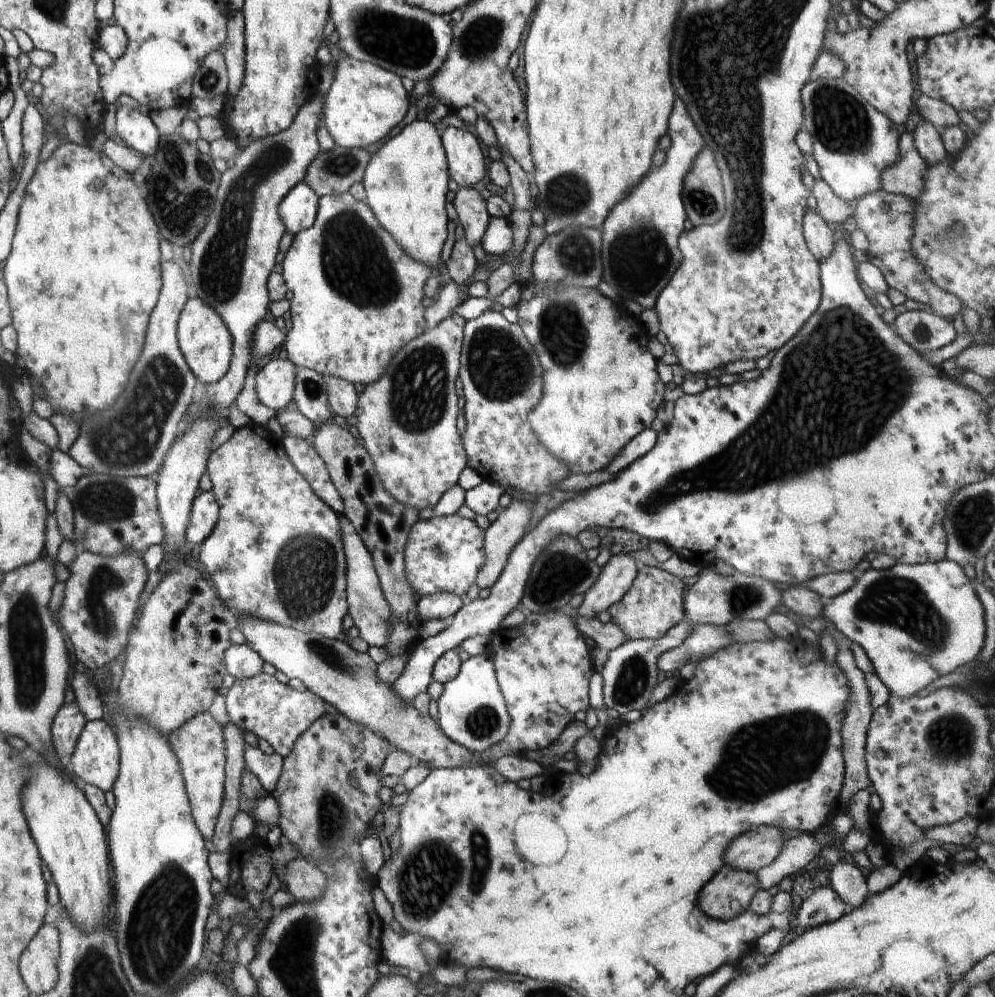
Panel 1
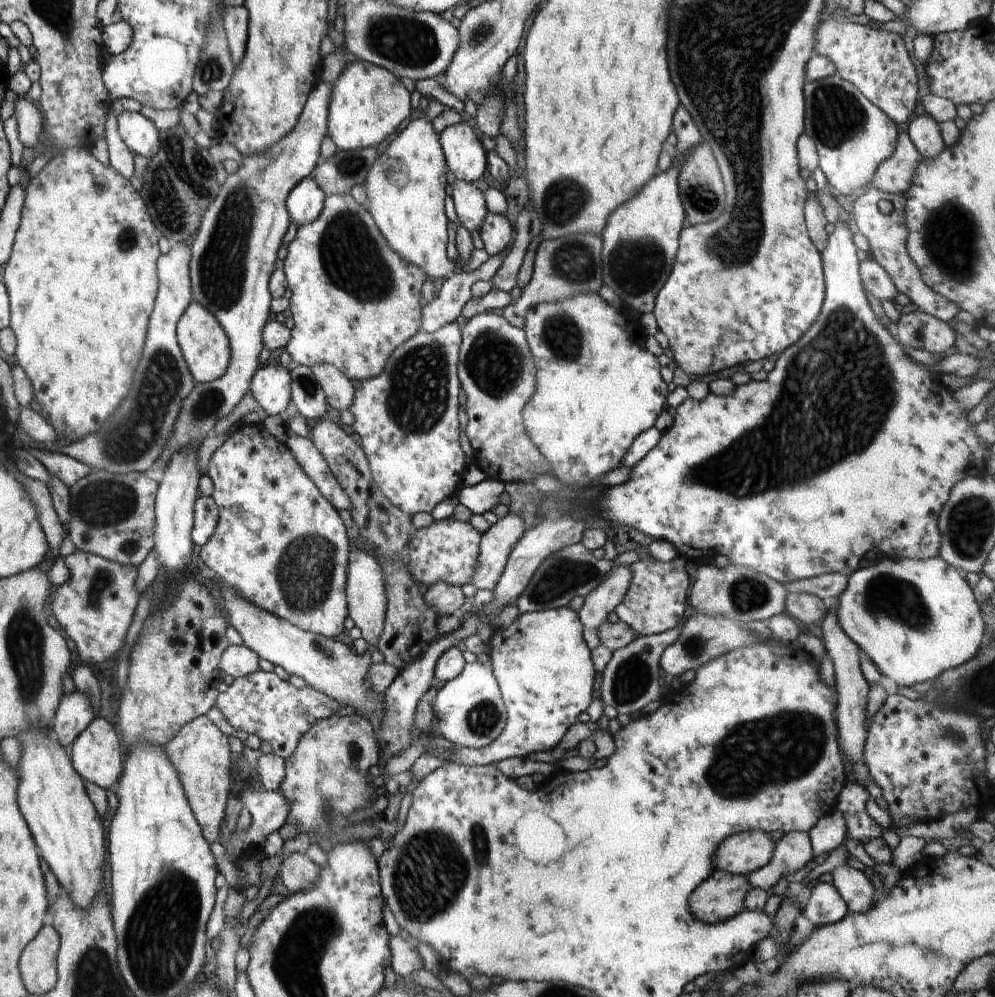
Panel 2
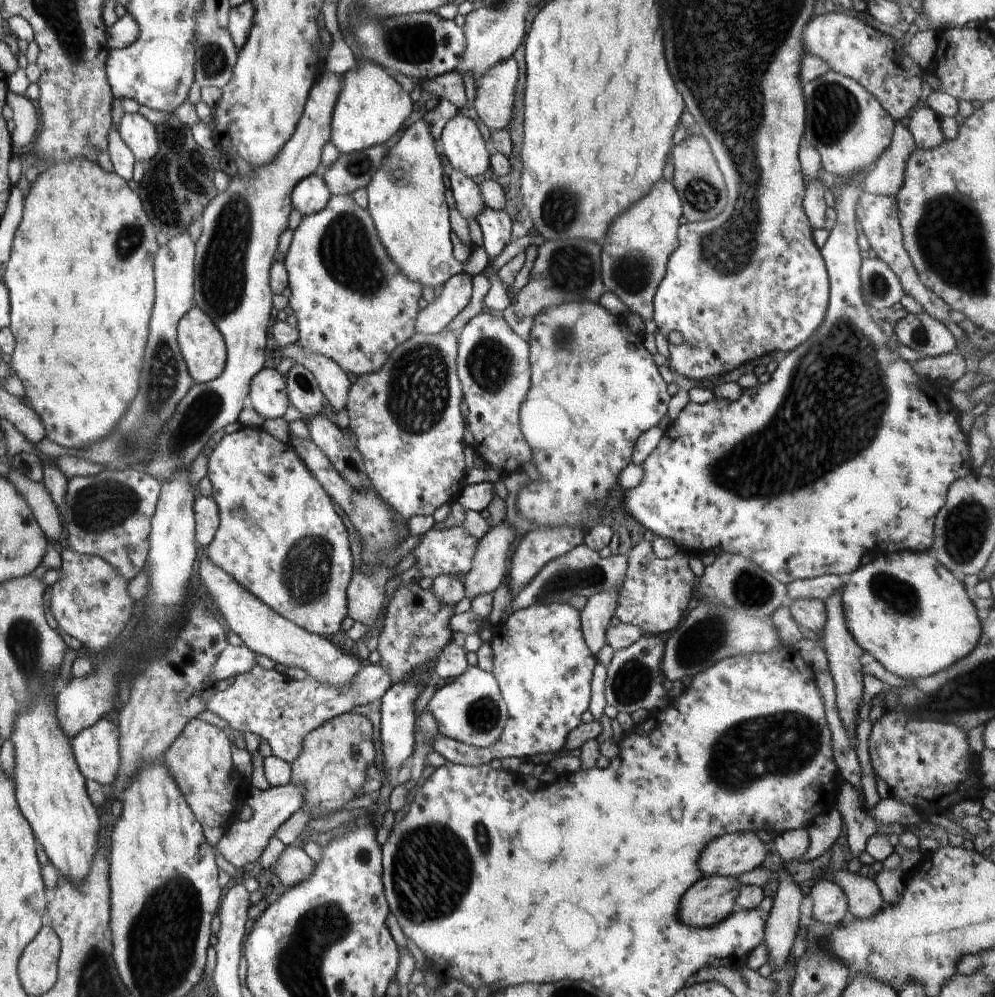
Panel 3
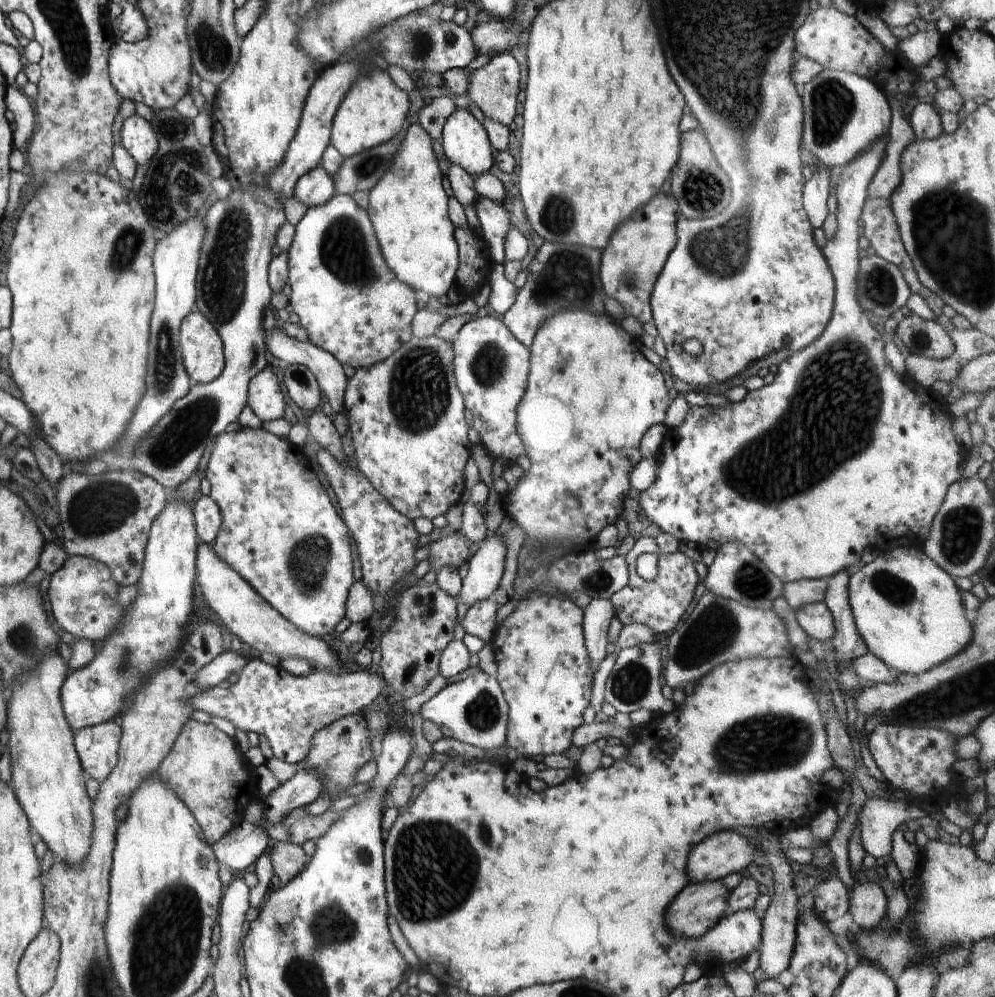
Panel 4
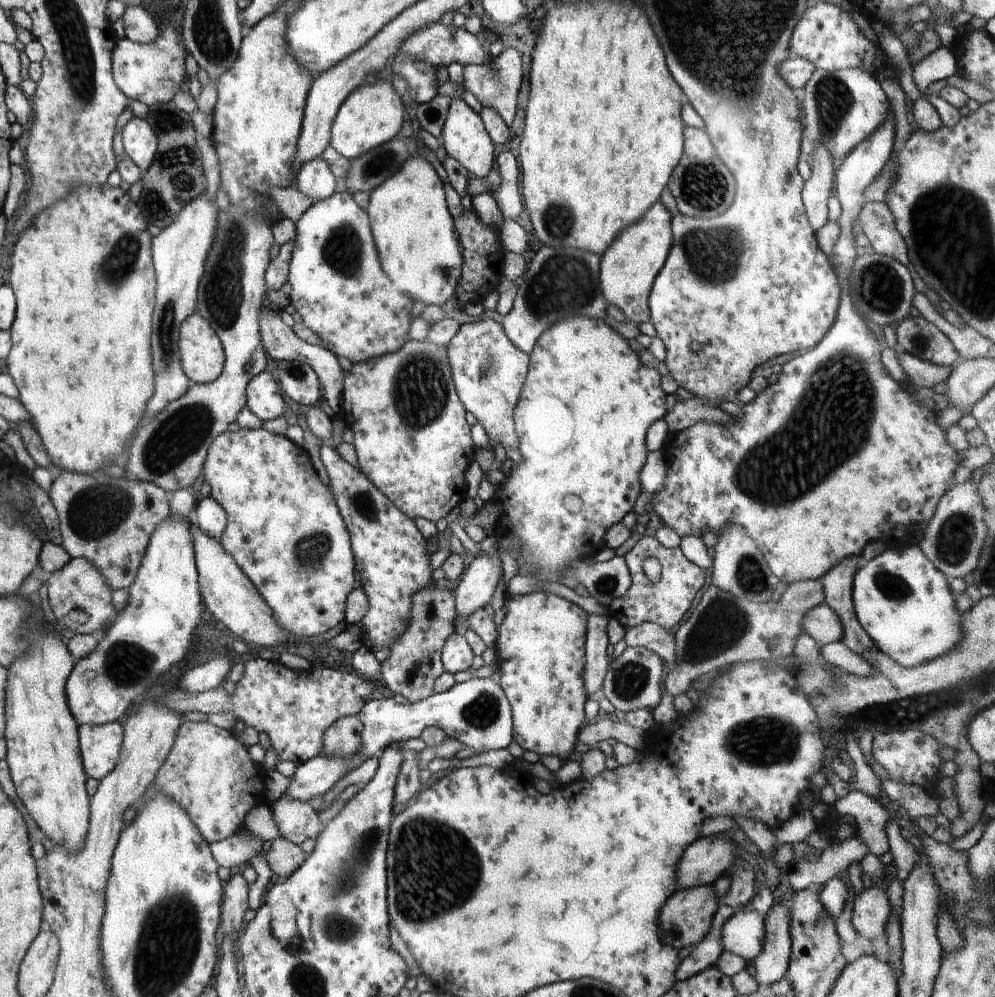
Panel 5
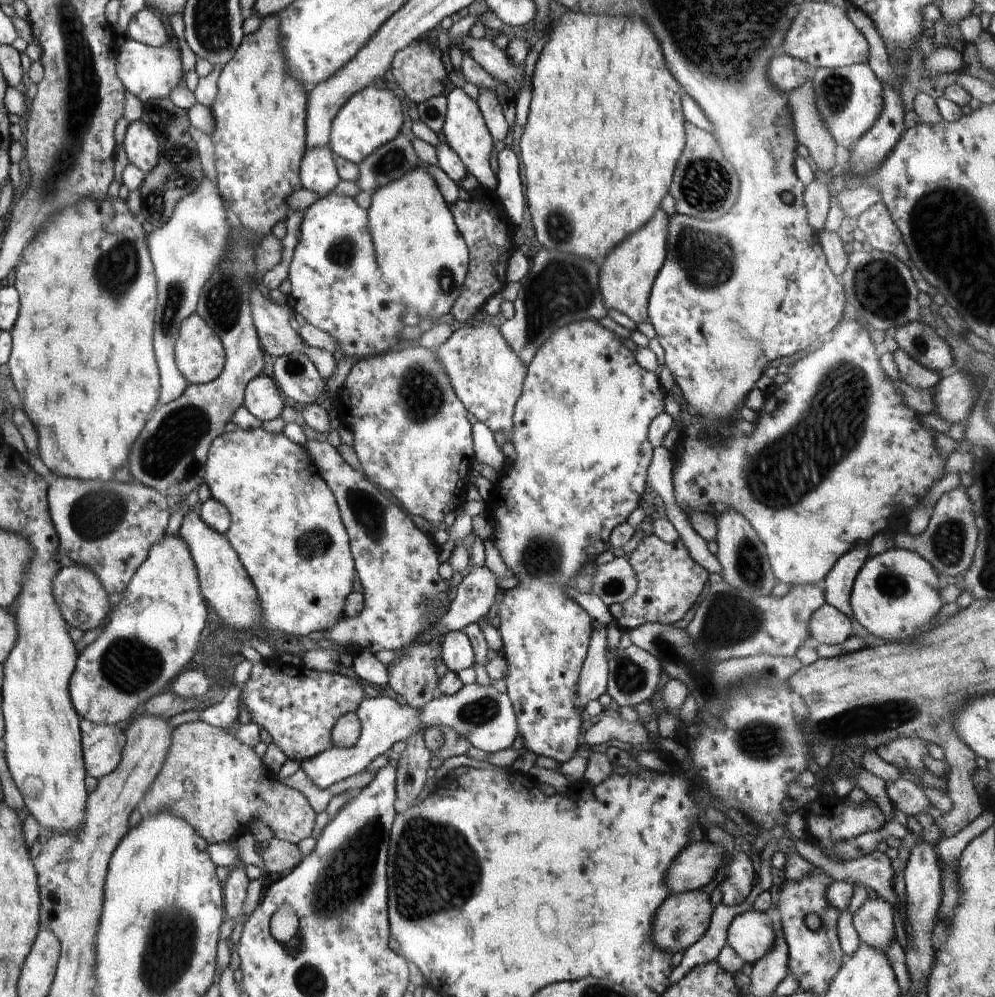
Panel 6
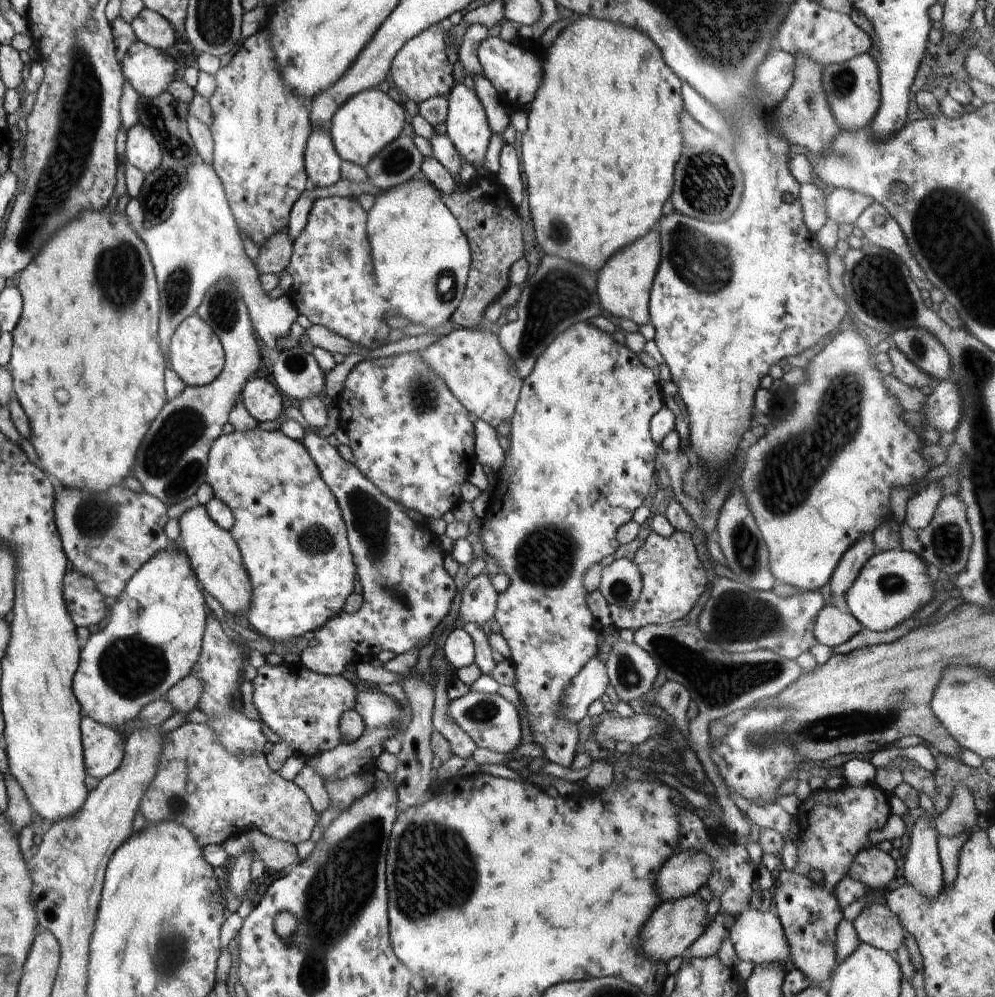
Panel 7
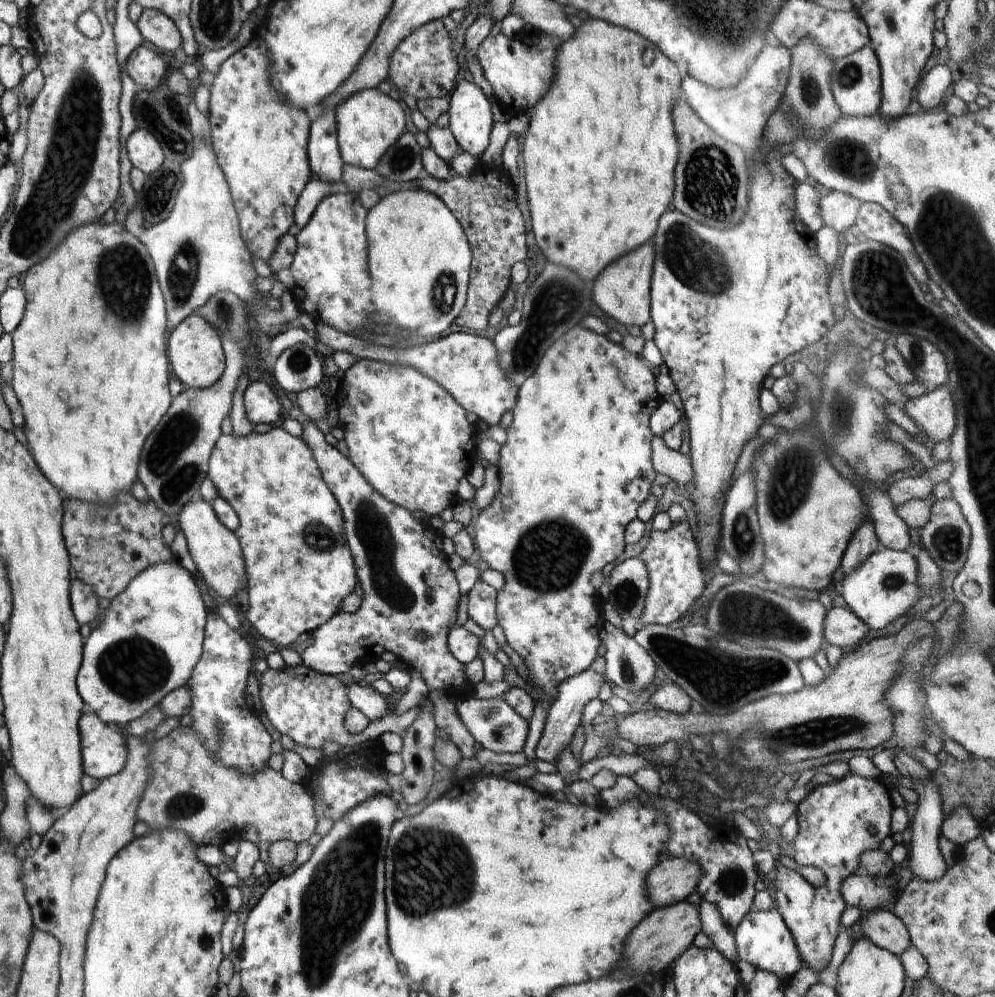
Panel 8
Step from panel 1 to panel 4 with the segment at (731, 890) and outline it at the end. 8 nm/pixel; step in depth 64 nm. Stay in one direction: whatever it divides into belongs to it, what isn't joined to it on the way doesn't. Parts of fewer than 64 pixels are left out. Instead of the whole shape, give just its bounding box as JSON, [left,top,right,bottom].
[665,879,731,938]

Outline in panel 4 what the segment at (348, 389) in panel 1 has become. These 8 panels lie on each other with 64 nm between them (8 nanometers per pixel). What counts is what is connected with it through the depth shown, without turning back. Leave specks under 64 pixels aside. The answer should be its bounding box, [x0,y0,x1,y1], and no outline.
[265,328,348,414]

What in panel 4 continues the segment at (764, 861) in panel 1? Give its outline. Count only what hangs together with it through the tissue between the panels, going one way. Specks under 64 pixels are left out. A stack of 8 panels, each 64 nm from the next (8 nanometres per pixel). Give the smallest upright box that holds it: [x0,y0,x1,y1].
[687,830,756,882]

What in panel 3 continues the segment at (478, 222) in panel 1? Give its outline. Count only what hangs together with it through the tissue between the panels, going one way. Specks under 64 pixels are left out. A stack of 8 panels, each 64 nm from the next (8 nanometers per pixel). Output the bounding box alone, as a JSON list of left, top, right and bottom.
[450,170,485,220]

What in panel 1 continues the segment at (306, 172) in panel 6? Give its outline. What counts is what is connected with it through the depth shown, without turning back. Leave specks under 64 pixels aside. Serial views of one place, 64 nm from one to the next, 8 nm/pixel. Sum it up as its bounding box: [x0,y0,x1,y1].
[280,182,319,236]

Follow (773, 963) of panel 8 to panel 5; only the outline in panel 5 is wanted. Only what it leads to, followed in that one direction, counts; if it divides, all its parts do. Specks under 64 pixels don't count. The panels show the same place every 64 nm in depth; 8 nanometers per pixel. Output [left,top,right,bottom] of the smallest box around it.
[720,908,765,962]

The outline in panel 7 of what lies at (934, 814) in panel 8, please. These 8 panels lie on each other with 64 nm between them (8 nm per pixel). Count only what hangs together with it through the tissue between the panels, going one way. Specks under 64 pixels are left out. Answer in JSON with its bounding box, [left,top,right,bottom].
[904,815,944,901]

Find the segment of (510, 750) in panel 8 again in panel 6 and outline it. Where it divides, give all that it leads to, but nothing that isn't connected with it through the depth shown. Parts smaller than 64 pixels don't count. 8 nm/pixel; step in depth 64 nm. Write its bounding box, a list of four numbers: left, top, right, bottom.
[302,681,519,790]

